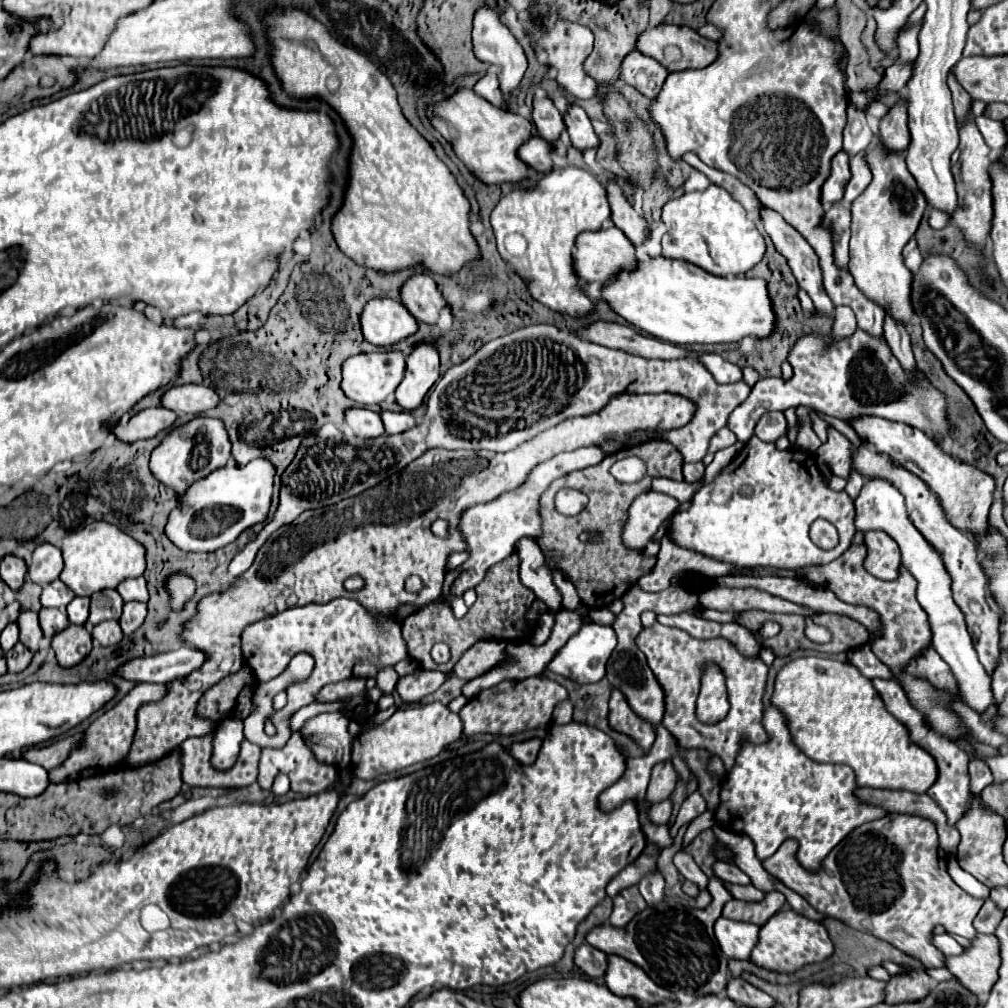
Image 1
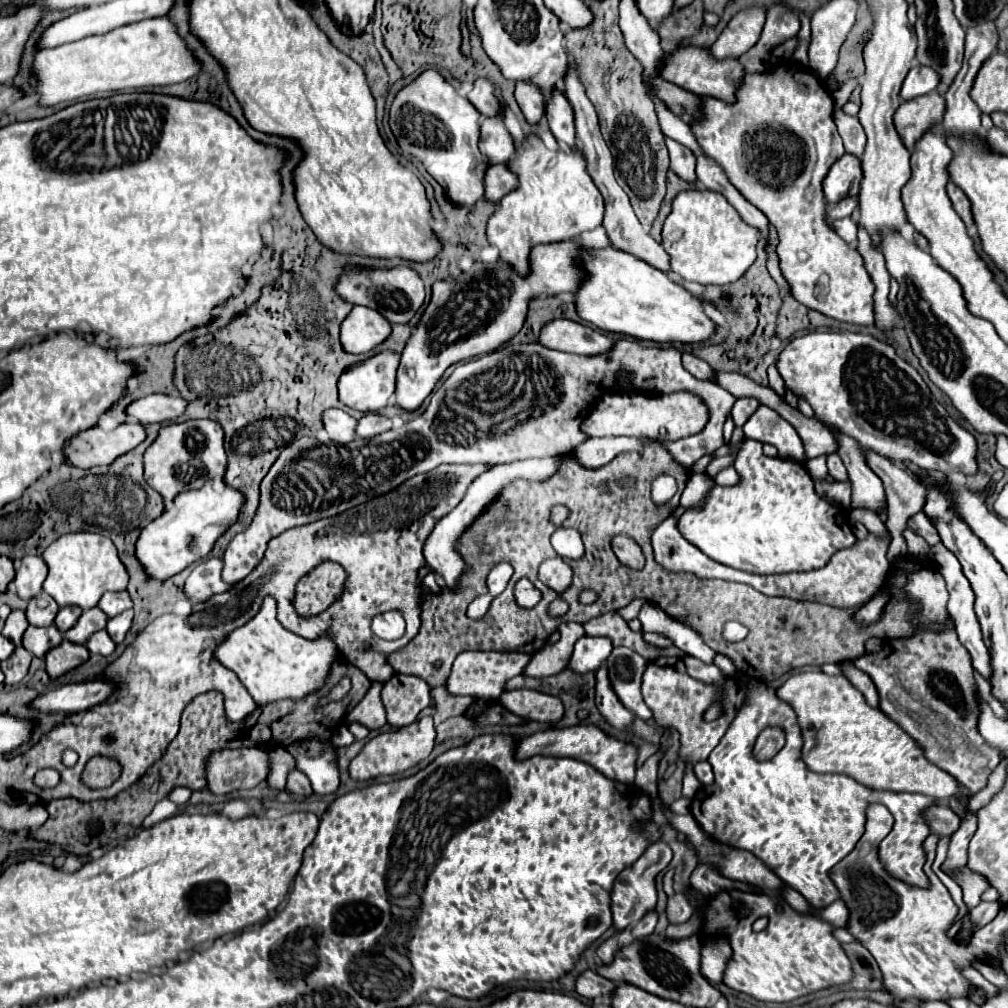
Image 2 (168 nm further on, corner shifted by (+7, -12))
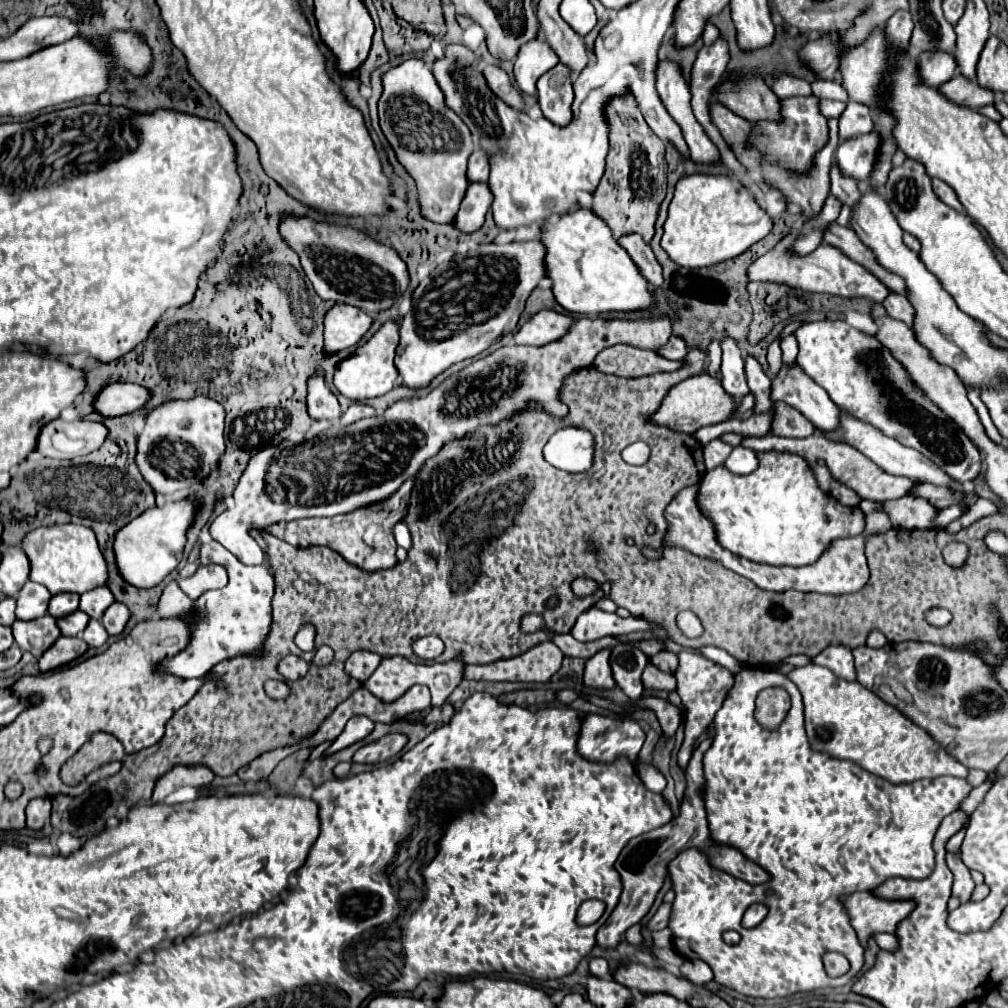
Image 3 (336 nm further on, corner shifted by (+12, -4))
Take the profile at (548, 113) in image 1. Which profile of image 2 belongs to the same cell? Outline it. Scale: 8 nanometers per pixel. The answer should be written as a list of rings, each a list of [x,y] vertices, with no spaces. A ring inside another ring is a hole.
[[[520,81],[516,83],[516,101],[526,117],[528,123],[538,123],[544,115],[544,95],[538,89],[538,85],[530,83],[530,81]]]

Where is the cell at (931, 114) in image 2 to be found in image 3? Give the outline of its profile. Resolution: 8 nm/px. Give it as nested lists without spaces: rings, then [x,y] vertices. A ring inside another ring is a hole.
[[[955,75],[947,83],[943,83],[939,87],[939,91],[951,103],[961,105],[961,107],[969,107],[969,109],[977,109],[977,107],[989,105],[989,103],[993,103],[993,97],[995,97],[987,89],[981,89],[975,81],[967,81],[961,75]]]

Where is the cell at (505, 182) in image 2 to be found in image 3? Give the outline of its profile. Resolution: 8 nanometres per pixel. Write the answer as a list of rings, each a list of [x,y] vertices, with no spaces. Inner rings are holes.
[[[471,183],[467,189],[467,195],[461,203],[461,209],[455,217],[457,227],[465,233],[477,231],[485,221],[491,201],[493,201],[493,193],[487,183]]]

